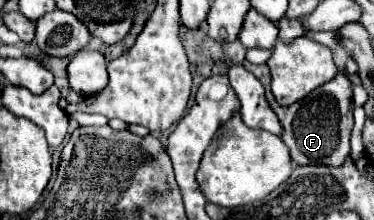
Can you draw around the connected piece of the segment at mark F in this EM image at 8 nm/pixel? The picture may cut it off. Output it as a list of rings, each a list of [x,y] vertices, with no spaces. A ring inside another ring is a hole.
[[[244,62],[244,68],[250,70],[266,88],[266,98],[272,110],[278,114],[280,124],[284,128],[282,140],[290,150],[290,156],[296,164],[328,164],[342,166],[344,158],[350,154],[350,132],[352,132],[352,82],[344,72],[338,72],[330,82],[312,90],[306,98],[294,102],[292,106],[280,106],[272,96],[270,88],[270,72],[268,66],[256,66]]]

